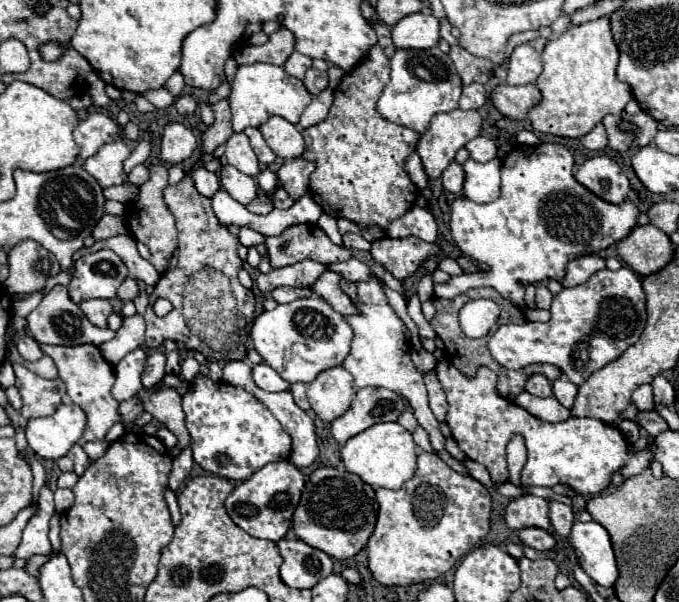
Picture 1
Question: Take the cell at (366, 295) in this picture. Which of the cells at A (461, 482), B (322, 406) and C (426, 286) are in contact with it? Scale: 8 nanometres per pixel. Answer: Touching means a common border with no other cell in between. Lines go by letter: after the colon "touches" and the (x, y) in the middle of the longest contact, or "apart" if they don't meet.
A: touches (449, 465)
B: touches (350, 375)
C: apart

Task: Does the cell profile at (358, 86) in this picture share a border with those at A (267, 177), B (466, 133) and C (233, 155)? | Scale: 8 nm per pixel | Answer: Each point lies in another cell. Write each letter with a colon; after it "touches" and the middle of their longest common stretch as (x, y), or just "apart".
A: apart
B: touches (417, 143)
C: apart

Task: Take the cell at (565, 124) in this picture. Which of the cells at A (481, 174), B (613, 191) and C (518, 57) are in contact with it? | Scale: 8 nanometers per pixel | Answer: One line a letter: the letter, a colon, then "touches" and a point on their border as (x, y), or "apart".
A: apart
B: apart
C: touches (541, 64)

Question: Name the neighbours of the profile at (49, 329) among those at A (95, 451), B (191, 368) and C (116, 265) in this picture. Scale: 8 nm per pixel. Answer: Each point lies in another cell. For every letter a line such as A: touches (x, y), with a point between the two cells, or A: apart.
A: apart
B: apart
C: touches (70, 297)

